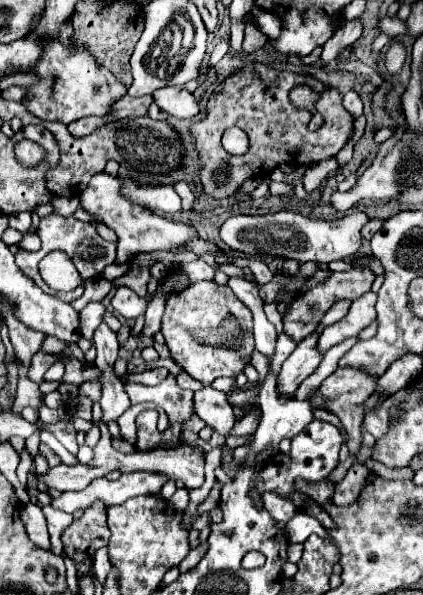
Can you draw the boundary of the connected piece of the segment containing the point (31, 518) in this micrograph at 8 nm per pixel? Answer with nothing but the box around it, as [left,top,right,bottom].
[21,504,51,550]

